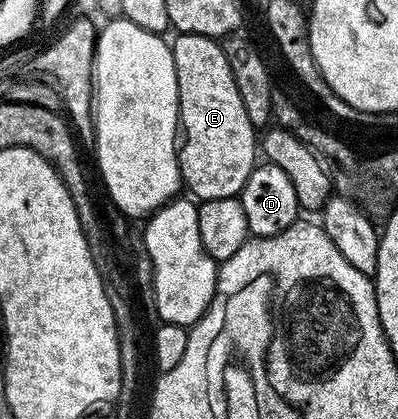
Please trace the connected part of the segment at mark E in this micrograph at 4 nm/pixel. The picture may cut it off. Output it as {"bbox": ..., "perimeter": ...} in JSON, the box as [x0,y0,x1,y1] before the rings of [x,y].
{"bbox":[171,32,257,201],"perimeter":[[[184,32],[176,35],[171,53],[179,91],[181,143],[179,175],[196,201],[238,197],[257,163],[257,130],[245,114],[237,82],[225,62],[223,45],[218,39]]]}

